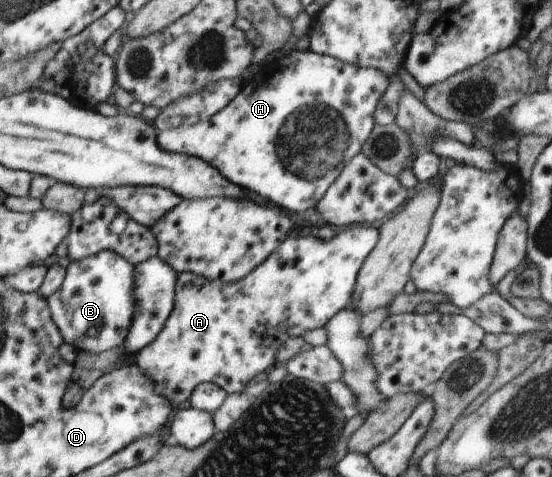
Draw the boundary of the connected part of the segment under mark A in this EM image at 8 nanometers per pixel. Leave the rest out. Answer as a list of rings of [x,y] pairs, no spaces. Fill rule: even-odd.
[[[353,224],[337,230],[337,235],[329,241],[323,241],[320,237],[296,237],[288,236],[286,240],[270,255],[255,271],[252,271],[246,278],[232,284],[224,284],[223,282],[211,281],[202,276],[194,275],[194,273],[182,273],[178,277],[176,287],[174,310],[171,312],[170,318],[166,321],[164,328],[150,346],[143,348],[136,353],[137,364],[139,369],[155,383],[157,390],[161,392],[168,400],[173,403],[173,407],[183,407],[188,404],[189,398],[192,396],[194,389],[205,382],[211,382],[222,387],[226,394],[240,394],[245,389],[245,386],[256,375],[268,372],[278,363],[278,353],[281,349],[281,341],[285,337],[303,336],[307,331],[312,331],[317,328],[325,327],[329,320],[336,313],[342,312],[351,301],[357,273],[362,268],[364,261],[368,255],[374,250],[379,239],[379,229],[376,227],[362,227],[362,225]]]

